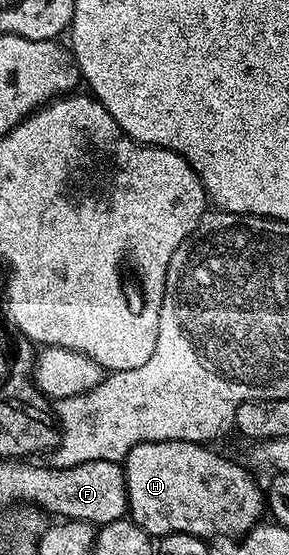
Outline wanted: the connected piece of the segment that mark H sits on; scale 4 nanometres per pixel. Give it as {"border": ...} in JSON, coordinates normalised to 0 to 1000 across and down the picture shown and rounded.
{"border":[[[505,795],[439,814],[439,915],[453,937],[547,971],[588,960],[651,960],[706,971],[827,971],[917,932],[917,888],[841,838],[740,816],[685,795]]]}

